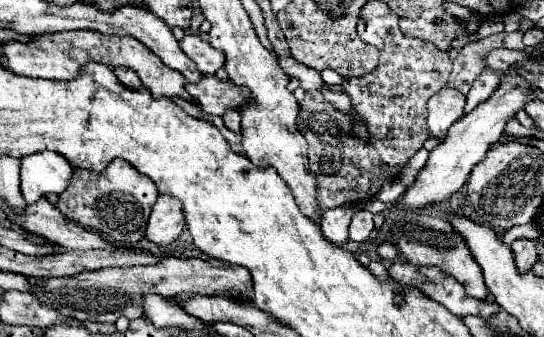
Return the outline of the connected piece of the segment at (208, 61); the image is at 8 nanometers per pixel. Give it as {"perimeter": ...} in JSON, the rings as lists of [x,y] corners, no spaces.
{"perimeter":[[[187,34],[181,42],[179,42],[181,50],[197,64],[197,70],[201,74],[215,74],[223,62],[225,62],[225,54],[217,48],[213,48],[209,42],[201,40],[195,34]]]}

